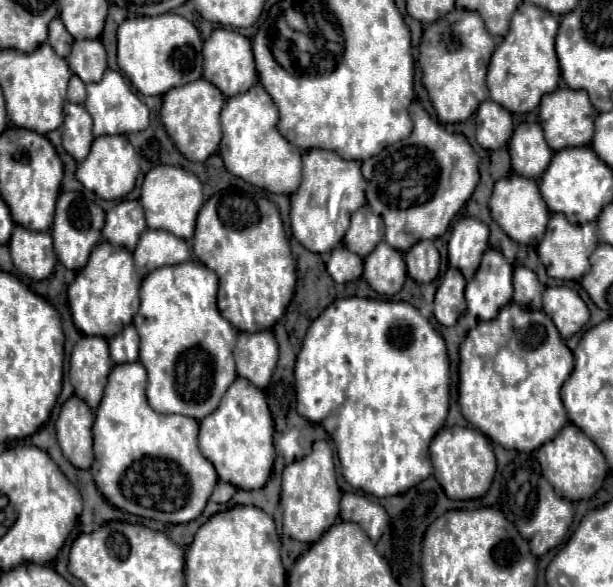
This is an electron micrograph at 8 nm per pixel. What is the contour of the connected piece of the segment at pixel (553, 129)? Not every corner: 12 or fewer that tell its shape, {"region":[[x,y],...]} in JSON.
{"region":[[558,88],[540,102],[552,150],[588,146],[594,112],[584,90]]}

